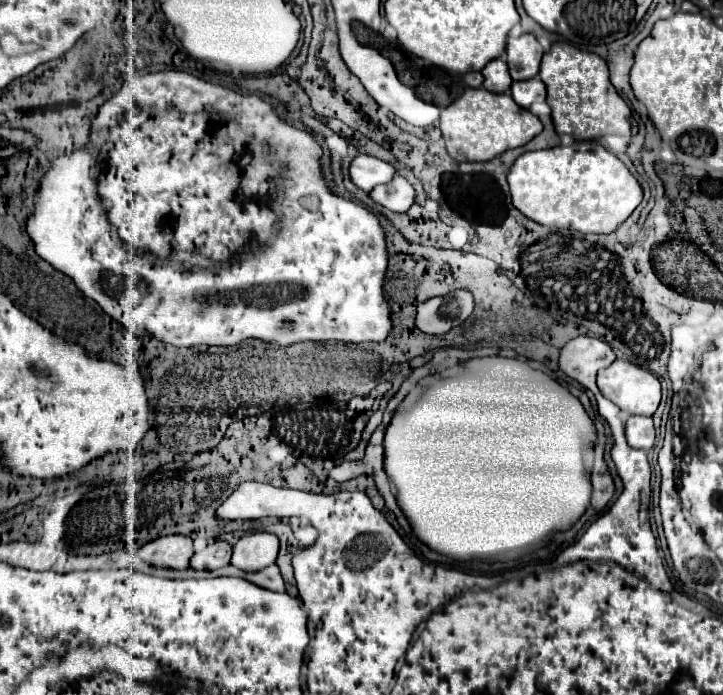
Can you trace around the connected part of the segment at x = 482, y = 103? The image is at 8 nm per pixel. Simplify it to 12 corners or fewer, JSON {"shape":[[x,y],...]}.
{"shape":[[468,88],[440,114],[448,154],[486,162],[542,122],[512,96]]}

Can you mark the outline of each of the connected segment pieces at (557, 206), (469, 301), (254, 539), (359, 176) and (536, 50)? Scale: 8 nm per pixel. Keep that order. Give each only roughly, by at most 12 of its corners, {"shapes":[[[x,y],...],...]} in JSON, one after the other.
{"shapes":[[[598,142],[526,152],[514,206],[530,220],[614,232],[644,196]],[[466,288],[420,304],[416,326],[444,334],[474,310]],[[270,532],[246,534],[232,564],[248,572],[276,562],[280,540]],[[366,154],[348,168],[350,180],[364,192],[392,180],[394,166]],[[534,34],[508,38],[506,64],[514,80],[538,74],[542,46]]]}

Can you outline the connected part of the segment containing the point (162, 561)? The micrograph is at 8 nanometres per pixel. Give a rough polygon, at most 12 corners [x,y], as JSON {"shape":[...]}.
{"shape":[[168,534],[136,554],[148,564],[190,566],[190,536]]}

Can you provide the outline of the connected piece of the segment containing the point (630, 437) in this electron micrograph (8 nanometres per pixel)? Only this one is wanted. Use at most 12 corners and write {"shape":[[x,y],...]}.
{"shape":[[648,416],[626,420],[632,448],[652,450],[654,426]]}

